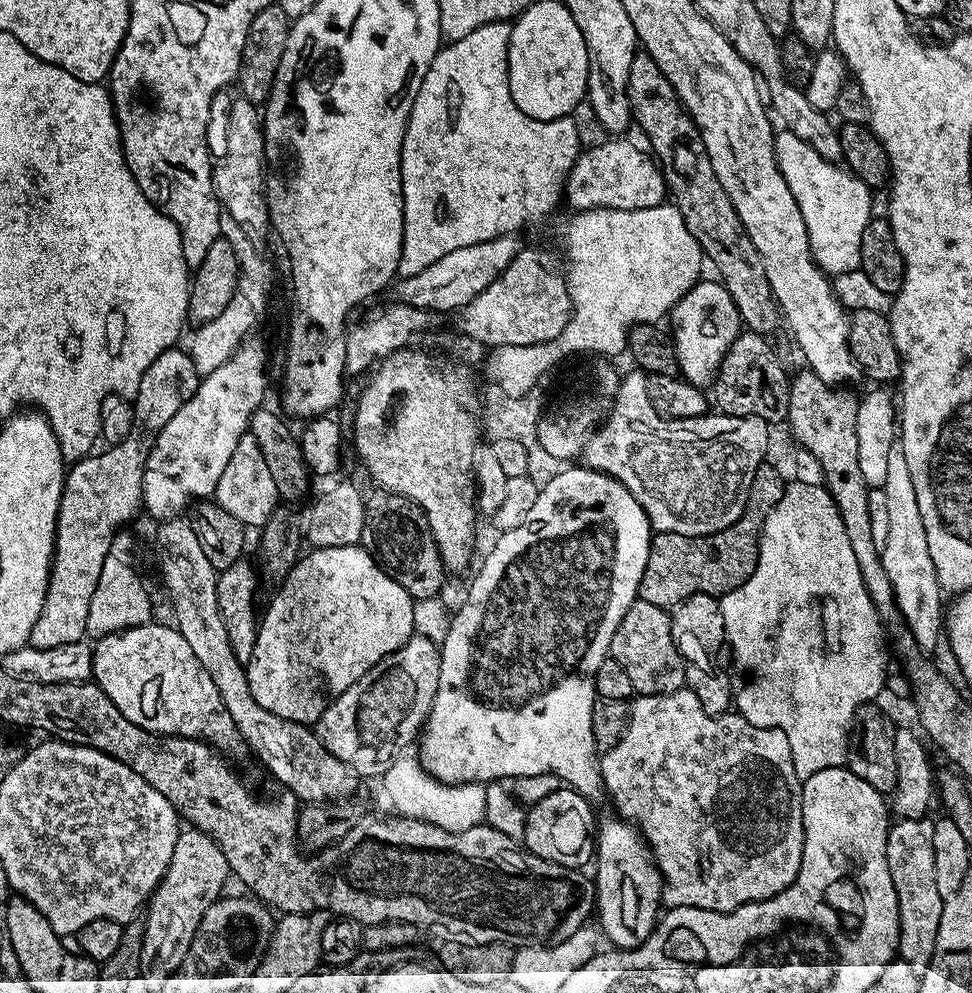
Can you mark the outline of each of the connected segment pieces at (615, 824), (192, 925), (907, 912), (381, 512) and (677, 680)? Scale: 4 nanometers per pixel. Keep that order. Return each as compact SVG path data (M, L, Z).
M623 818L599 825L596 834L594 887L595 911L608 935L609 945L617 949L636 948L652 933L662 908L662 877L652 859L652 850L643 836Z
M185 827L174 846L166 874L147 901L144 941L148 943L148 952L139 949L138 955L158 959L160 952L168 952L168 948L176 948L184 940L193 940L206 910L221 899L227 880L230 880L228 863L216 841L197 828Z
M928 818L897 819L888 829L886 862L890 866L890 878L894 878L894 894L898 894L899 959L908 961L917 970L923 970L932 961L938 938L938 922L942 922L946 899L942 894L938 894L934 875L933 821Z
M383 490L369 495L364 505L364 529L360 544L376 559L384 573L394 578L394 582L398 582L398 586L412 596L413 601L441 595L440 587L446 579L444 563L424 511L413 500Z
M637 598L630 610L626 610L622 622L618 622L618 630L614 630L610 656L618 662L618 666L622 666L622 670L626 670L633 693L661 696L685 687L684 659L674 642L672 617L651 602Z

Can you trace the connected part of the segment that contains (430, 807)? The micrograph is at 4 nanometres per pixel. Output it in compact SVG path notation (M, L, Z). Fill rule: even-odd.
M402 754L382 777L384 792L392 803L391 811L409 820L425 820L447 832L470 830L470 826L485 823L486 787L483 783L444 784L429 776L419 759Z

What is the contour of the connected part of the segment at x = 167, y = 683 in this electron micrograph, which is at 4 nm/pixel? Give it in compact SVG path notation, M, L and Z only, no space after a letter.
M156 623L136 625L101 637L92 653L95 683L123 716L156 736L185 736L205 741L229 757L242 755L246 752L244 738L234 718L230 718L230 710L226 710L214 678L194 658L194 650L190 650L190 642L182 638L179 628Z

